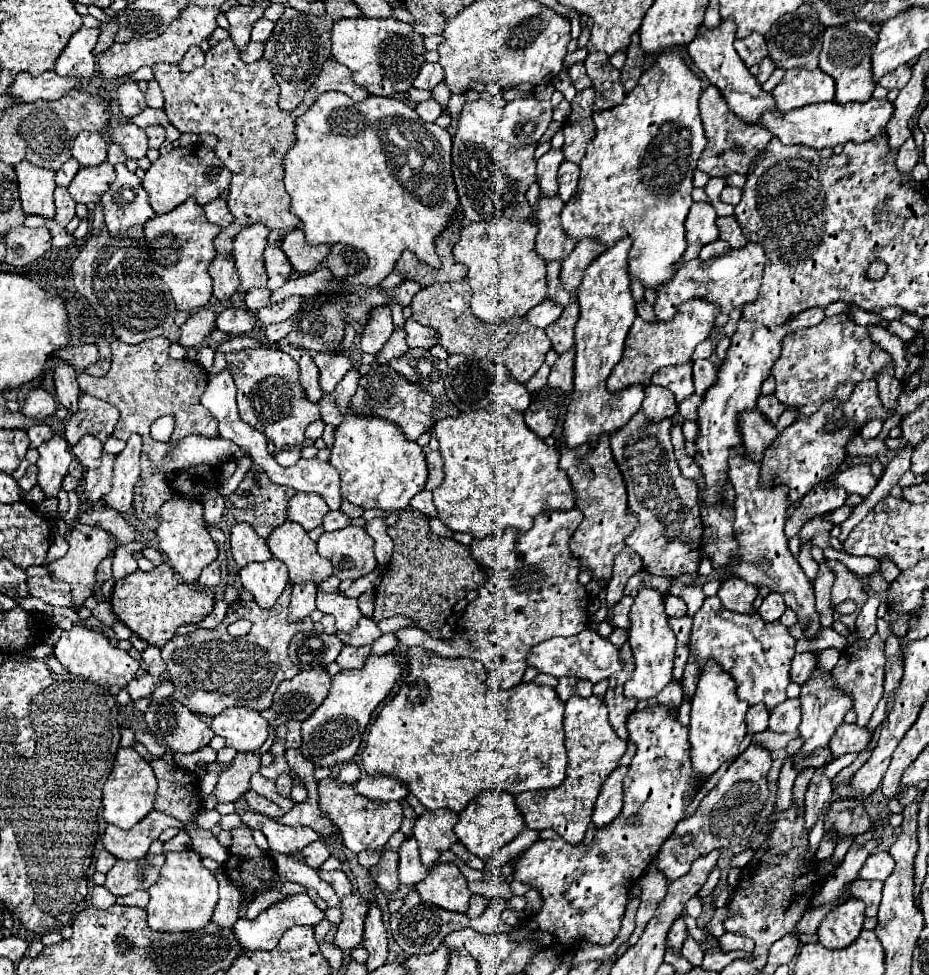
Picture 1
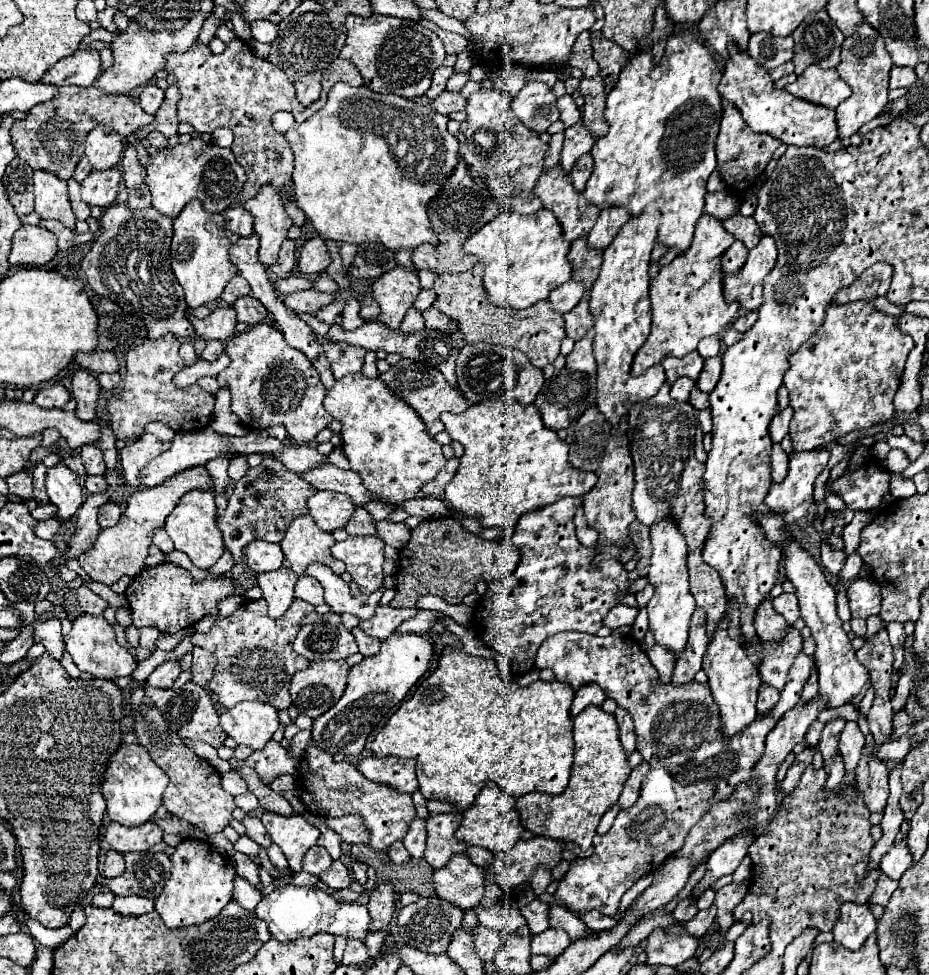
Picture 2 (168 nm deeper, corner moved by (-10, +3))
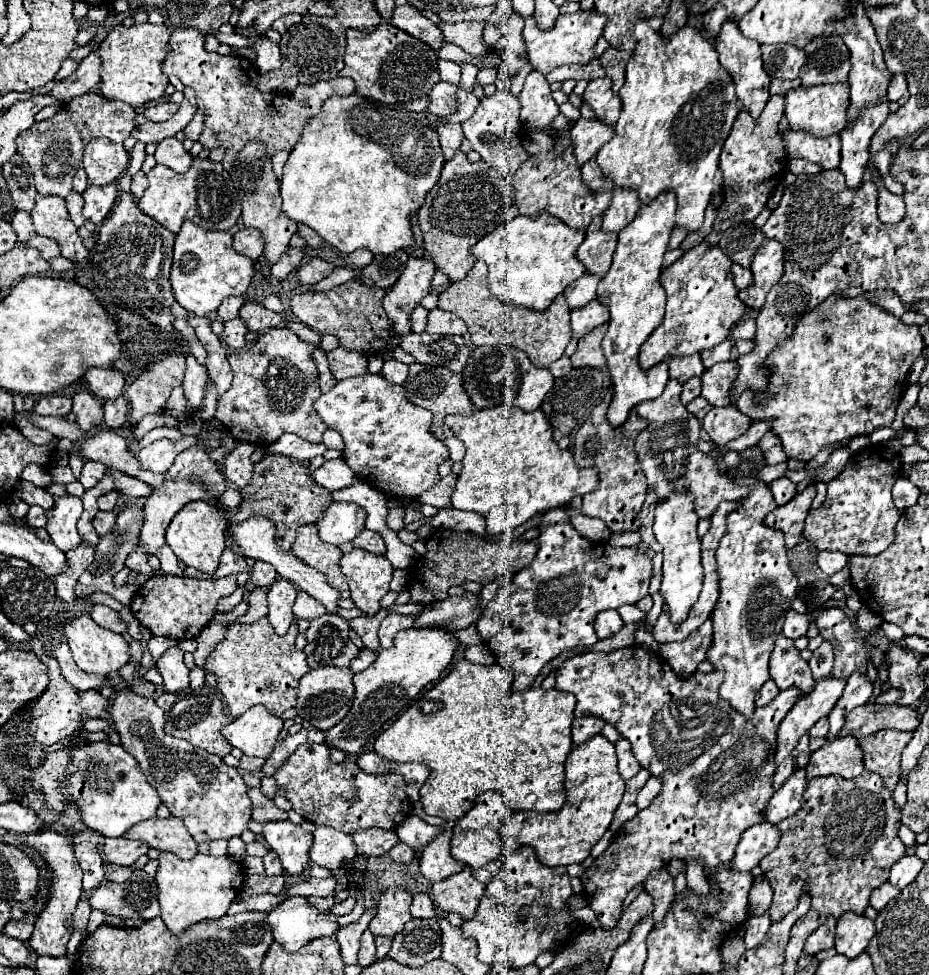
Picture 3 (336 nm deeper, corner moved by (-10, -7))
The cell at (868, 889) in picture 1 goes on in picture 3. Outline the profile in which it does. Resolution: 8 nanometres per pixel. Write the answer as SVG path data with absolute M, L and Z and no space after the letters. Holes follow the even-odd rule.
M884 882L882 886L878 886L872 894L870 894L870 906L876 910L882 910L894 896L898 894L898 890L894 886L890 886L890 882Z

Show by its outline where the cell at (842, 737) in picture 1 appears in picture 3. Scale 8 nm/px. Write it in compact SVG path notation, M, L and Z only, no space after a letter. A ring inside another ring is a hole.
M856 738L828 740L820 750L810 756L806 766L806 778L816 776L842 776L856 778L864 770L862 750Z

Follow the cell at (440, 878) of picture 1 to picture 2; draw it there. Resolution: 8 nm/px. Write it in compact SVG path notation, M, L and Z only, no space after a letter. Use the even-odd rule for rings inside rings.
M456 854L444 868L434 870L434 890L440 898L470 910L482 900L484 870L472 866L466 854Z

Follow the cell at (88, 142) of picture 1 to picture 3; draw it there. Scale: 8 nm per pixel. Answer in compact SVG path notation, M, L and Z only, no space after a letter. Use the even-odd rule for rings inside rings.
M108 138L90 140L84 148L84 170L92 184L112 184L126 172L128 162L130 154L126 148Z

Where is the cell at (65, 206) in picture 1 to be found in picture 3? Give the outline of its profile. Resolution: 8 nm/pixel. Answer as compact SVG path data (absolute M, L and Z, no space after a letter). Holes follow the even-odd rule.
M72 190L68 196L66 196L66 206L68 206L68 212L70 212L70 216L72 216L72 222L80 228L80 226L84 226L84 216L82 216L82 196L76 192L76 190Z

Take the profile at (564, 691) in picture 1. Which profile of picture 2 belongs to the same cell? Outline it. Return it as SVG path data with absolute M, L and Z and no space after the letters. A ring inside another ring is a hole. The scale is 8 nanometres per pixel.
M584 684L584 688L576 690L574 702L572 702L572 716L578 716L590 704L602 706L604 698L606 698L604 692L600 692L600 688L596 688L596 684Z

